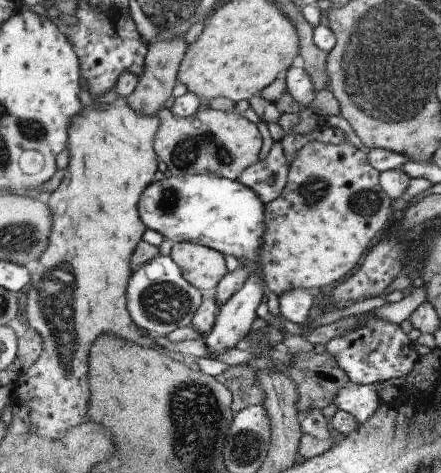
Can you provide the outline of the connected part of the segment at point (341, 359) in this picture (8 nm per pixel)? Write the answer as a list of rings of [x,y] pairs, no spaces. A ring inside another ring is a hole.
[[[370,313],[358,315],[359,325],[356,329],[329,340],[326,350],[336,358],[338,364],[348,372],[351,382],[358,384],[374,384],[390,378],[408,376],[416,366],[418,356],[416,342],[410,340],[399,324],[392,324],[378,316],[370,318]]]

